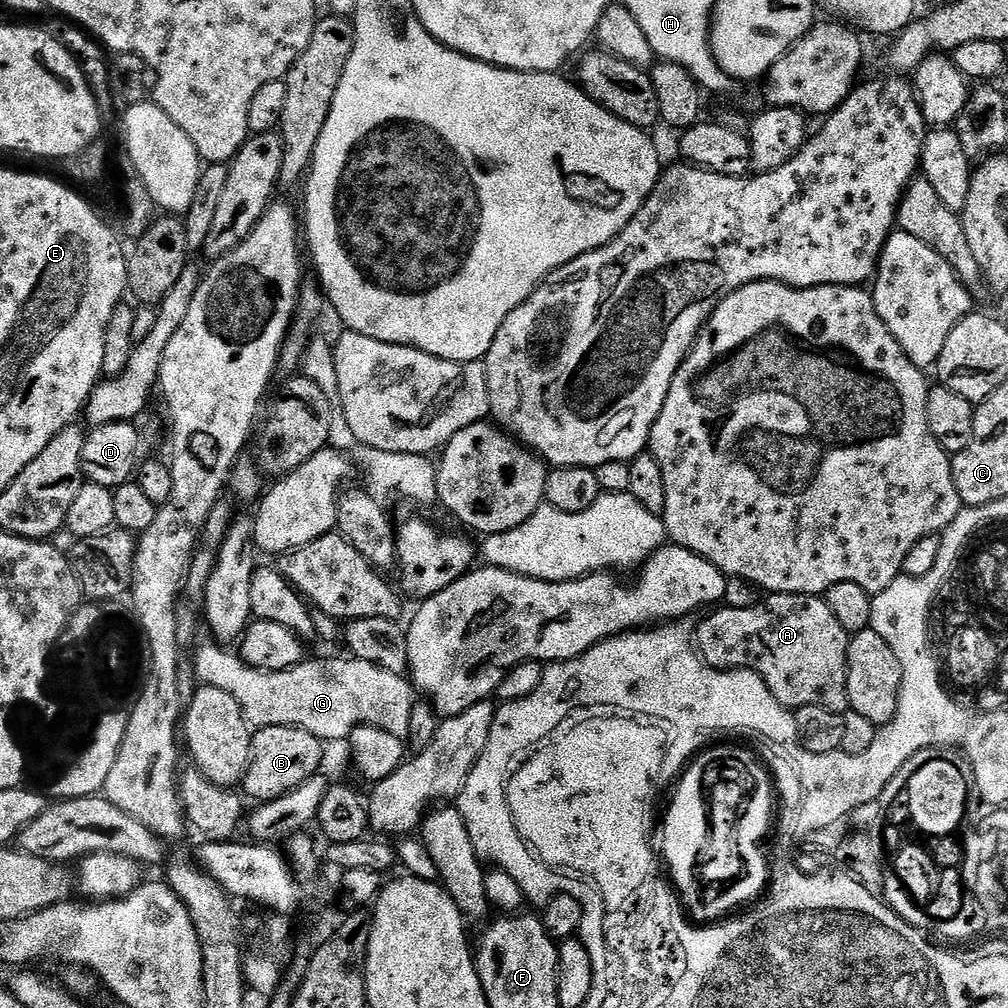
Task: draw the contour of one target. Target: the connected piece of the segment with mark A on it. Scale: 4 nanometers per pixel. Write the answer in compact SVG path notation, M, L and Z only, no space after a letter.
M768 594L761 604L749 608L717 607L697 628L694 628L694 647L701 660L709 668L729 672L735 668L748 668L770 686L770 694L778 698L782 706L790 710L802 706L826 706L841 714L849 711L848 706L848 642L850 634L834 613L830 611L827 599L819 596L798 594Z

